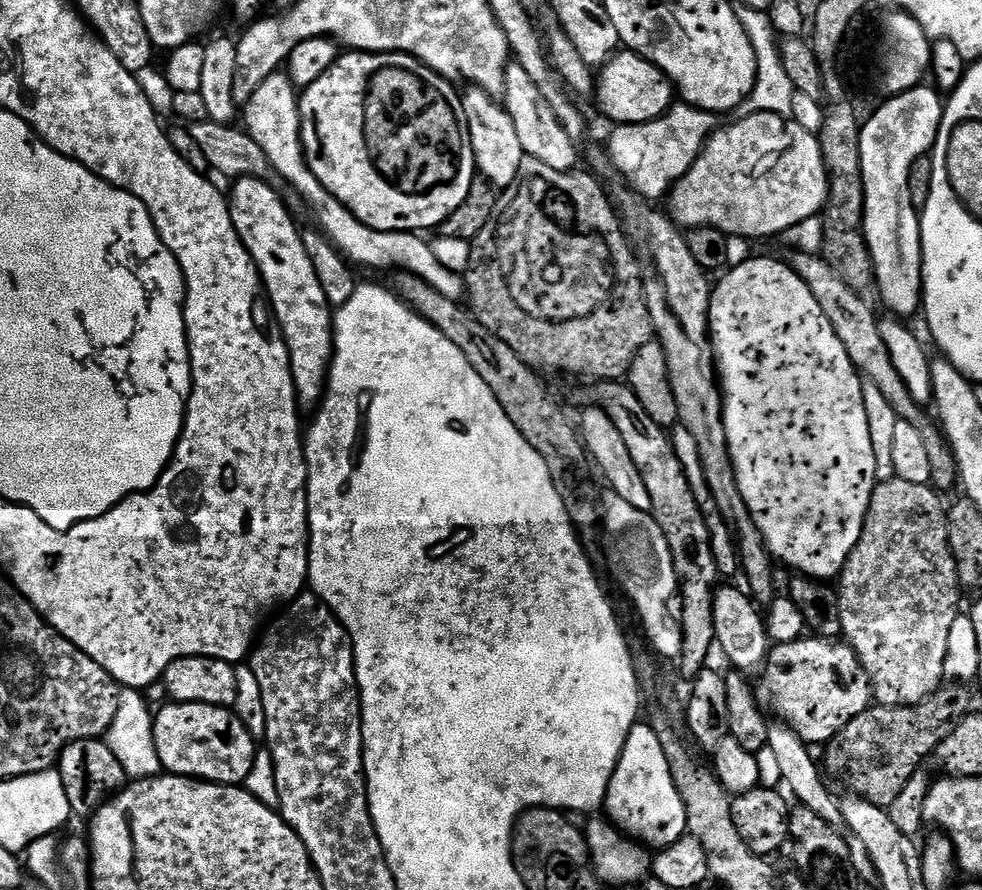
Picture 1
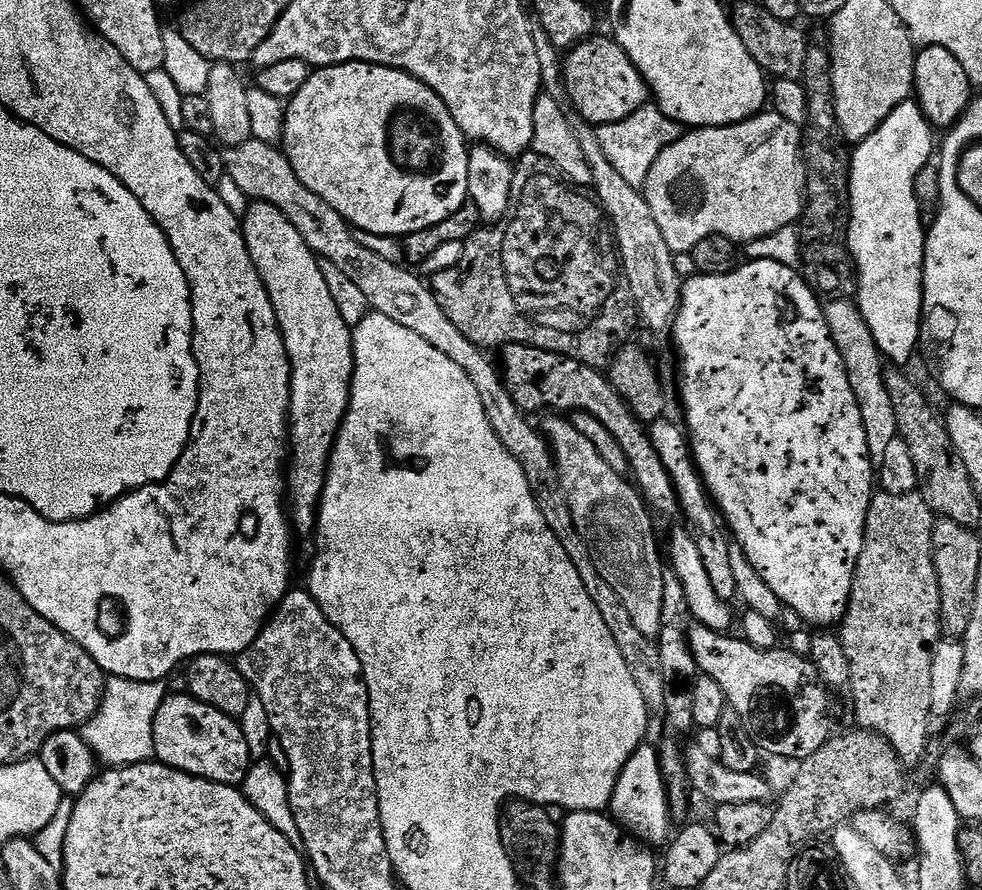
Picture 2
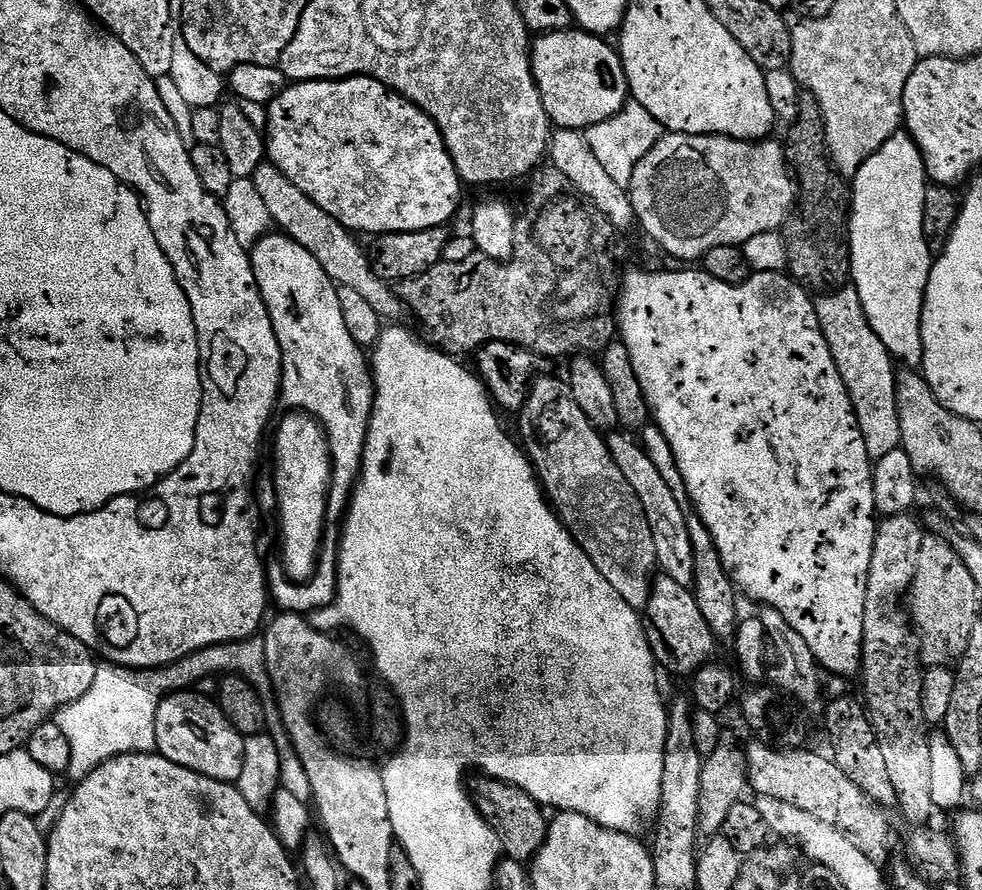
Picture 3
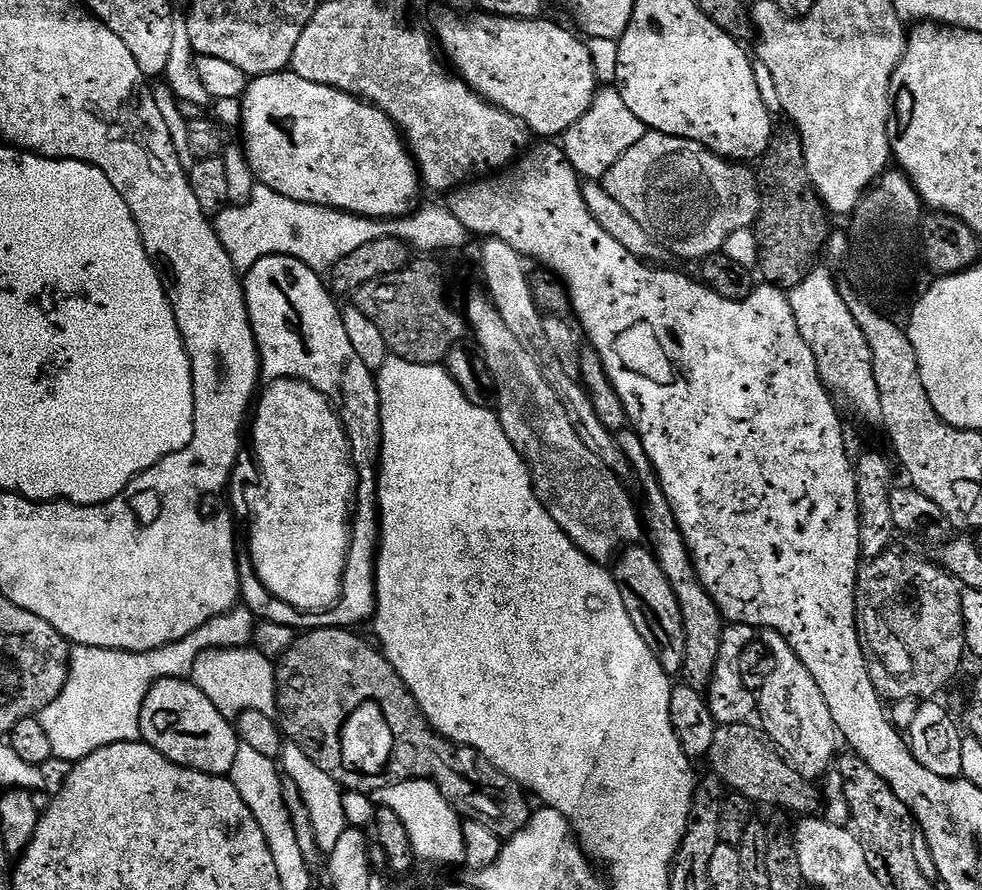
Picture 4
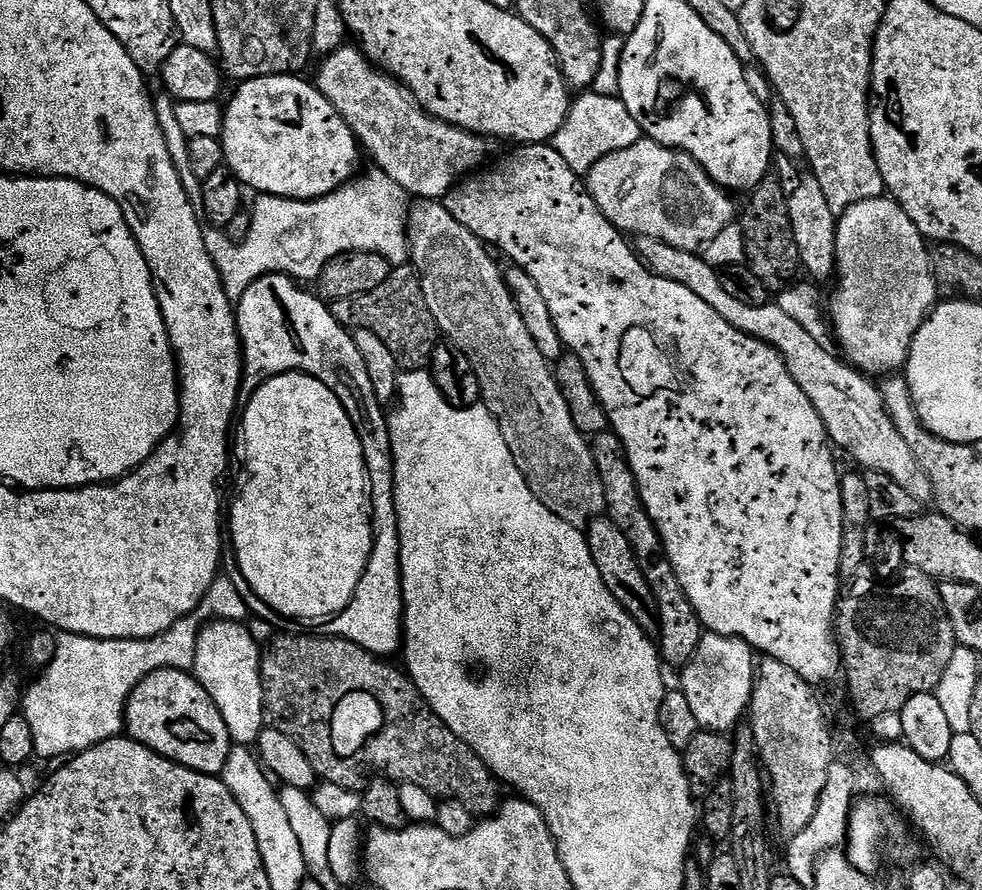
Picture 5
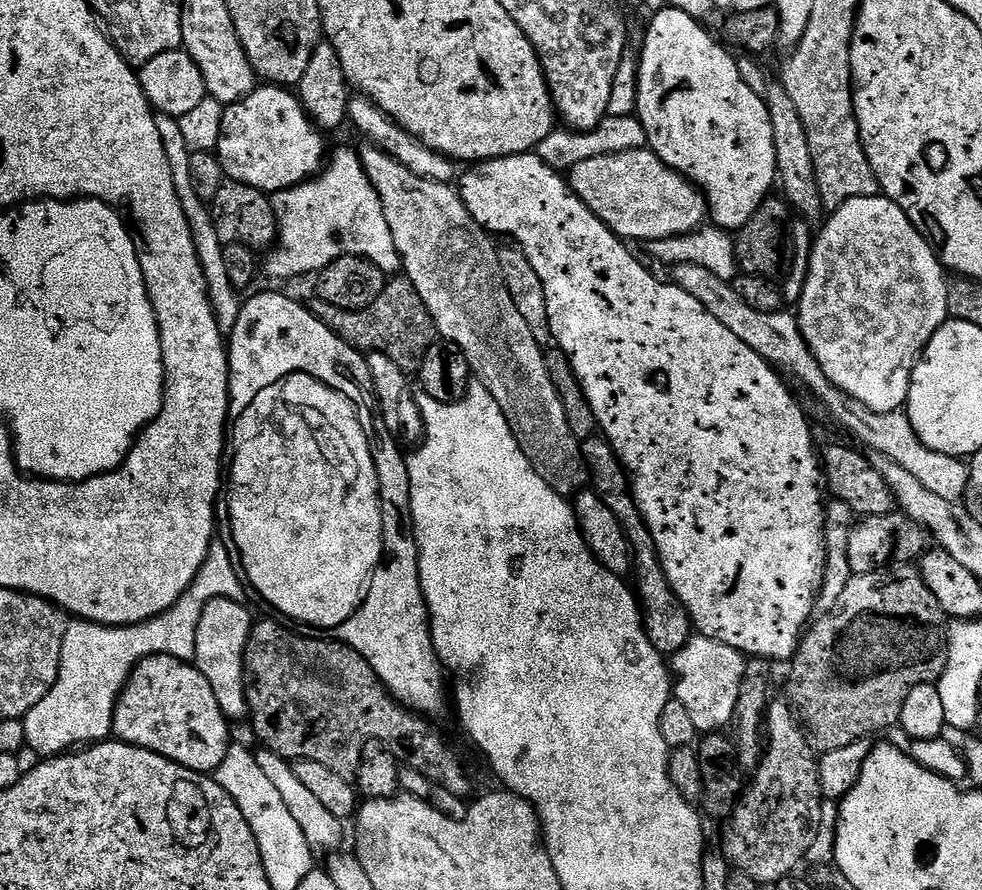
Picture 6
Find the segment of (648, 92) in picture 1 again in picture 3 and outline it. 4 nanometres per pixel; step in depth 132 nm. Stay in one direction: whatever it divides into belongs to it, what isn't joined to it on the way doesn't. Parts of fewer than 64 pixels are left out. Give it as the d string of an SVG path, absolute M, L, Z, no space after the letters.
M565 30L563 32L545 32L537 35L530 44L532 57L532 77L540 91L540 101L546 110L549 121L557 129L575 128L587 130L598 122L606 122L614 114L623 110L629 103L628 79L624 63L620 61L620 53L602 36L594 36L583 30Z

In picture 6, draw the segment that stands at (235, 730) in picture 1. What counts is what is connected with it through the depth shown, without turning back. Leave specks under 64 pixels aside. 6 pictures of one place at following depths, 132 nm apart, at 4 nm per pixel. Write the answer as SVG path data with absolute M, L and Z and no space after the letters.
M148 656L141 660L133 668L132 675L128 677L124 686L119 689L116 709L112 713L113 733L123 743L157 752L159 756L173 760L183 768L205 774L215 773L216 767L229 750L228 725L229 721L221 712L211 687L199 670L191 663L176 660L172 656Z

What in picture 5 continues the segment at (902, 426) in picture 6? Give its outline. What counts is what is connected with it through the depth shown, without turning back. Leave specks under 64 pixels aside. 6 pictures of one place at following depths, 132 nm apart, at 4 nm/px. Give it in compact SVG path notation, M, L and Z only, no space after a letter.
M645 236L635 239L634 248L641 260L657 276L686 286L686 290L698 294L698 298L702 298L706 306L712 307L717 314L722 314L722 318L726 318L730 326L742 330L747 336L771 344L783 358L784 365L790 370L794 382L802 386L802 394L806 394L814 410L818 410L818 418L822 418L826 426L829 441L837 449L845 448L861 464L859 465L861 469L881 472L892 478L911 497L921 502L933 499L932 483L926 470L922 470L918 458L914 458L914 450L910 450L902 434L898 434L882 402L879 387L869 377L841 359L835 351L832 353L828 349L830 347L815 341L806 332L805 327L799 322L794 322L794 319L780 309L776 302L762 306L746 306L746 302L738 302L738 298L726 294L726 290L722 290L719 271L708 265L703 255L683 252L674 246L666 246Z

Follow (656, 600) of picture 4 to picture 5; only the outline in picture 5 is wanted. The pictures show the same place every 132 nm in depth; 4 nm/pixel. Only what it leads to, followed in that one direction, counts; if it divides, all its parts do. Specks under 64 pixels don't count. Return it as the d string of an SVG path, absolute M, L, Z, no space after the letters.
M603 515L588 523L586 535L590 554L594 558L594 566L598 566L610 594L614 594L614 598L618 598L618 602L624 607L626 614L630 614L630 618L634 618L634 622L638 622L638 626L648 637L659 637L660 622L656 599L630 542L626 542L626 534L622 534L622 530L618 530L615 522L609 520L607 515Z

